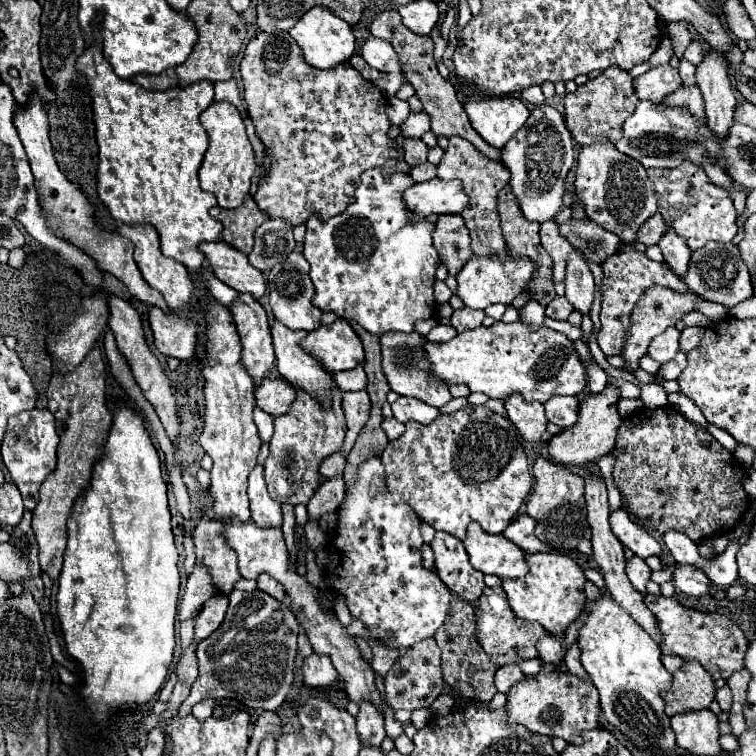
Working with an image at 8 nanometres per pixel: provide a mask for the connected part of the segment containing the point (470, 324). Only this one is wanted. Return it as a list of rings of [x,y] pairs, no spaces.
[[[464,307],[460,311],[454,311],[452,313],[452,327],[458,331],[458,333],[464,333],[468,329],[476,329],[482,325],[482,319],[486,317],[484,311],[474,311],[470,307]]]

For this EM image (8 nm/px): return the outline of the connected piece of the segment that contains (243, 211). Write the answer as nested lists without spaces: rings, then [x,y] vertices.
[[[250,195],[236,209],[222,209],[216,205],[212,207],[210,213],[224,225],[222,239],[228,245],[244,251],[246,255],[252,251],[256,227],[260,227],[266,219],[270,219],[268,215],[264,215],[264,211],[258,209],[256,201]]]

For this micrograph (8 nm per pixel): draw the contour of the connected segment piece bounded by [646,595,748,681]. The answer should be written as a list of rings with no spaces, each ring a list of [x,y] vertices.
[[[646,595],[646,605],[656,615],[658,625],[664,633],[664,655],[676,655],[684,661],[700,661],[712,679],[728,679],[734,671],[740,671],[744,667],[744,653],[746,653],[746,637],[742,629],[730,621],[724,615],[718,613],[702,613],[696,609],[688,609],[680,605],[674,597],[662,597],[662,595]]]

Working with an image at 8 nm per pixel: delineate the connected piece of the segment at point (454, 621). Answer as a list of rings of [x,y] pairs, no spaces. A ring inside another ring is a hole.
[[[454,597],[452,607],[450,607],[450,617],[444,623],[444,627],[440,627],[440,631],[436,631],[434,639],[436,639],[438,647],[442,649],[444,681],[454,691],[458,691],[460,697],[464,697],[464,699],[474,699],[478,703],[490,703],[490,699],[496,695],[496,685],[494,685],[496,665],[488,659],[488,655],[484,653],[484,649],[480,647],[480,643],[476,639],[474,607],[468,601]]]

